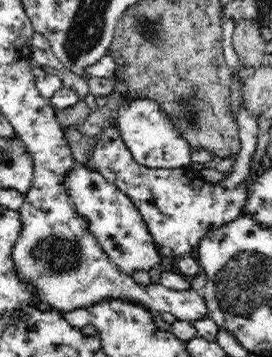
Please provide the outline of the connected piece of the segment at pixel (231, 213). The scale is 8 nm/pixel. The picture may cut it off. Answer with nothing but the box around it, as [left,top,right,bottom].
[90,128,248,258]

